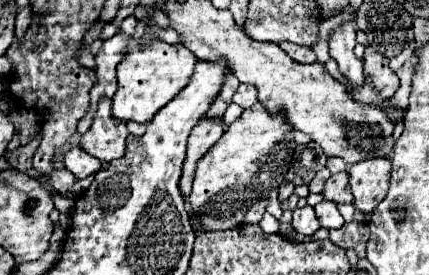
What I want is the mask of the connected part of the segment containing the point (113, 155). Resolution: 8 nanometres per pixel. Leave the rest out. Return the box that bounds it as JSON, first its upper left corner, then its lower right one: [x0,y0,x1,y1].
[80,99,128,163]

